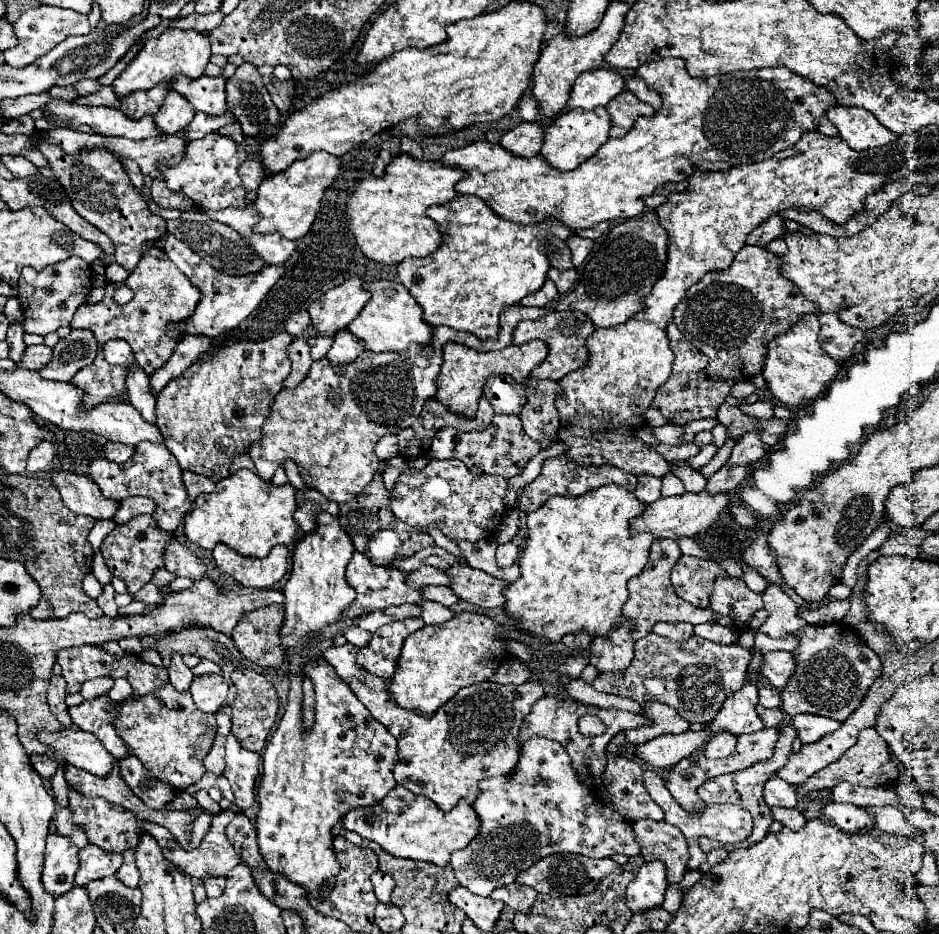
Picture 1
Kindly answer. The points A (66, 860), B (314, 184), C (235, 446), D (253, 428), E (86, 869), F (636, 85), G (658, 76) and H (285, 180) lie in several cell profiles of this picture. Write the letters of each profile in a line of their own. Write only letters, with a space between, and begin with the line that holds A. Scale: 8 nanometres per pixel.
A
B H
C D
E
F
G

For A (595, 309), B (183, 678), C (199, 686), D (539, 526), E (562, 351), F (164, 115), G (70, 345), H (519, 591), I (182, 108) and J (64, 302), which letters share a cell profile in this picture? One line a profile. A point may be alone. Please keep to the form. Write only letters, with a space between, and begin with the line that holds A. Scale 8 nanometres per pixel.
A
B
C
D H
E
F I
G
J

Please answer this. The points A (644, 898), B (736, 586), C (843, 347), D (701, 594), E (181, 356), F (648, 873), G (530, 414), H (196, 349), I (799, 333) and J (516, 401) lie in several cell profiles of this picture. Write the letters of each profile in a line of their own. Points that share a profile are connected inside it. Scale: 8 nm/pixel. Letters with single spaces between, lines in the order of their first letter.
A F
B
C
D
E H
G
I
J

